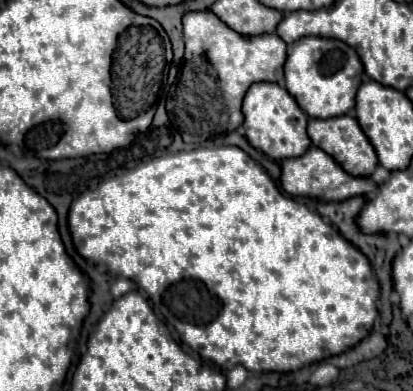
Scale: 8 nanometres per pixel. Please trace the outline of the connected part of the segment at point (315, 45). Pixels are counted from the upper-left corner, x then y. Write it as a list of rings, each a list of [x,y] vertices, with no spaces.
[[[305,36],[299,38],[287,56],[285,64],[285,82],[291,96],[297,104],[313,118],[333,118],[349,114],[355,108],[355,94],[363,82],[363,64],[359,54],[349,44],[323,38],[323,36]]]

